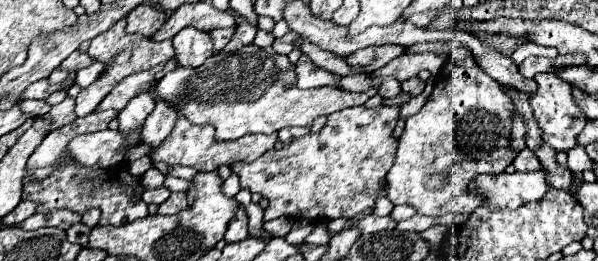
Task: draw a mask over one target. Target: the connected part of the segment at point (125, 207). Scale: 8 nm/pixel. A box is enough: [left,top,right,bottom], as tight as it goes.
[23,109,147,225]

